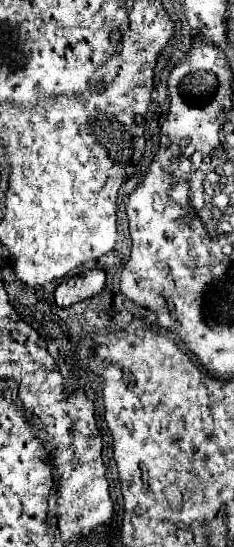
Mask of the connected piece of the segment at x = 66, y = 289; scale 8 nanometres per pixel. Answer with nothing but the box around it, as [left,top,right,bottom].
[55,270,105,308]

